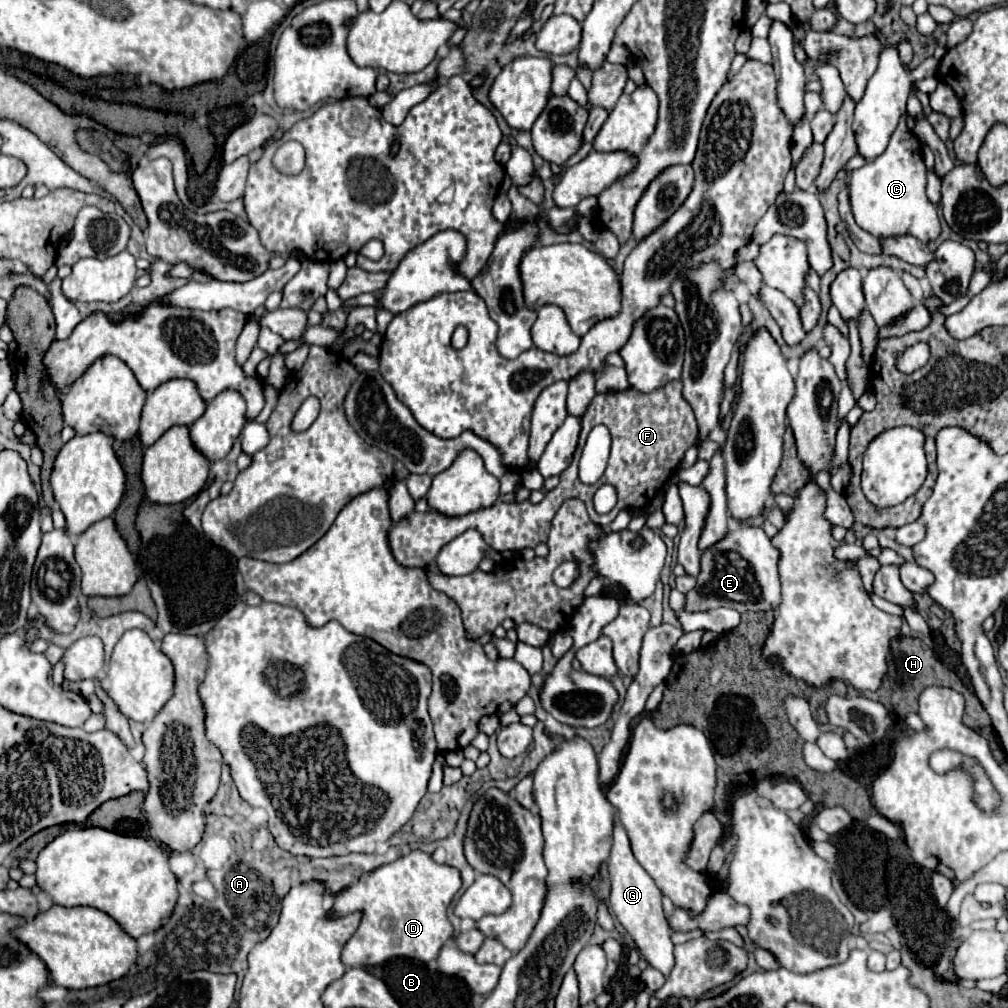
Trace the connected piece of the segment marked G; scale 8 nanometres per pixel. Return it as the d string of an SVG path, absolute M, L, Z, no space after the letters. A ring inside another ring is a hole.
M615 824L613 838L615 838L613 848L607 858L607 868L611 878L611 911L618 922L621 922L625 932L633 938L635 946L639 948L639 952L643 954L648 964L661 970L661 974L667 978L671 974L671 968L675 966L675 956L673 956L673 942L669 936L669 928L661 910L661 890L655 886L653 878L635 860L629 846L627 832L621 824Z

